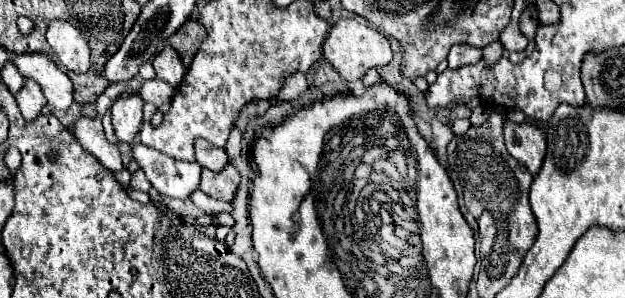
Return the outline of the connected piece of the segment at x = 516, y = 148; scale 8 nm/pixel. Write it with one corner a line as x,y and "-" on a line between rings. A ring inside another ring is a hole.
507,121
503,127
505,145
515,161
523,163
533,175
541,169
545,157
545,133
539,125
525,121
521,125

